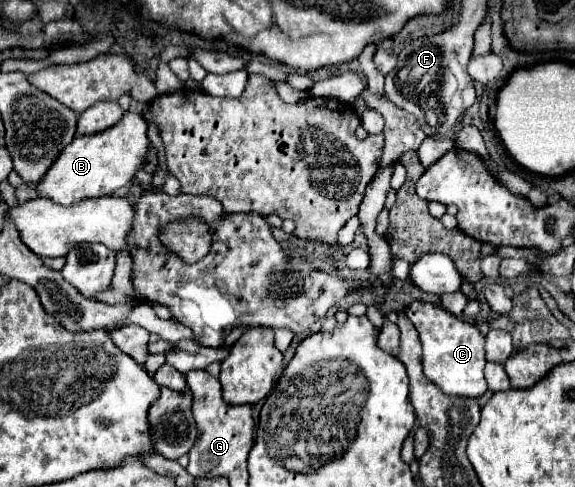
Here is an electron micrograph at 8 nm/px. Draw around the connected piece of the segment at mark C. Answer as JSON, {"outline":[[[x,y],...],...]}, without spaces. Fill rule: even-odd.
{"outline":[[[412,302],[406,308],[406,314],[414,322],[422,340],[422,366],[426,378],[436,382],[436,386],[446,394],[462,394],[470,398],[482,396],[488,386],[484,378],[484,336],[480,334],[480,330],[472,322],[456,318],[442,306],[434,306],[428,302]]]}

